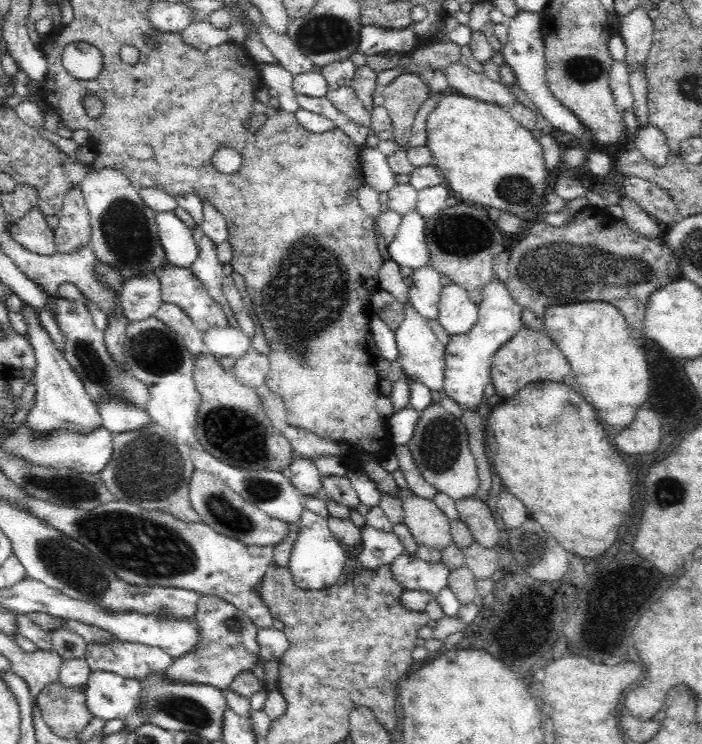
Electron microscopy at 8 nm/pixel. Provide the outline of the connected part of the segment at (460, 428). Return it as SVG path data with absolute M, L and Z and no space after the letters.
M430 404L419 413L412 438L407 442L414 462L426 482L455 501L472 498L479 489L475 457L469 447L466 425L448 413L442 405Z

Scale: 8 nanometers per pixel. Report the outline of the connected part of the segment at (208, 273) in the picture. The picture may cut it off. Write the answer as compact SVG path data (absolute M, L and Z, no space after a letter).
M208 238L201 239L199 245L199 256L194 264L192 264L191 271L204 285L208 294L220 304L225 312L228 324L232 325L232 327L238 327L239 324L235 319L233 310L222 290L222 279L225 275L222 273L223 263L220 262L216 255L219 246L212 239Z

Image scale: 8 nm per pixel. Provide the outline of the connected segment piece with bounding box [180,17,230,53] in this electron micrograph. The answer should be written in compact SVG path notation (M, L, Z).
M208 17L190 23L184 30L181 30L181 39L184 44L206 53L210 48L230 42L227 32L214 27Z

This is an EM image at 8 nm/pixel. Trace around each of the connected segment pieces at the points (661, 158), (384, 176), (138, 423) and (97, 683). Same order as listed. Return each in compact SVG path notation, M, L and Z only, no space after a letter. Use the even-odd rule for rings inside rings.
M651 123L636 131L634 146L654 166L664 166L671 151L667 146L666 136Z
M378 148L360 150L359 161L363 184L374 189L378 194L390 191L396 183L396 175L388 164L387 157Z
M120 399L101 401L96 404L102 417L102 426L113 435L120 432L132 432L150 426L152 422L148 411L141 410L133 404L125 404Z
M91 672L83 690L92 716L105 721L114 720L114 718L124 719L128 712L132 712L137 706L140 681L123 678L114 672Z

